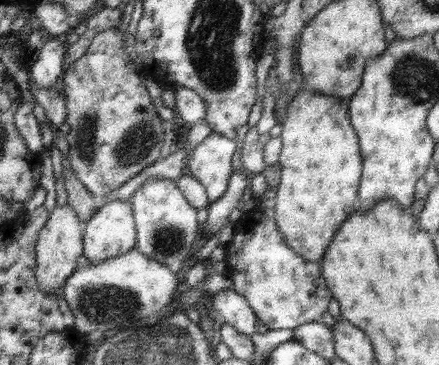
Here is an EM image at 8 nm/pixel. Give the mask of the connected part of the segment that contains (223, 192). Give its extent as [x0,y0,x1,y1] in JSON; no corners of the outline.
[188,131,237,203]

